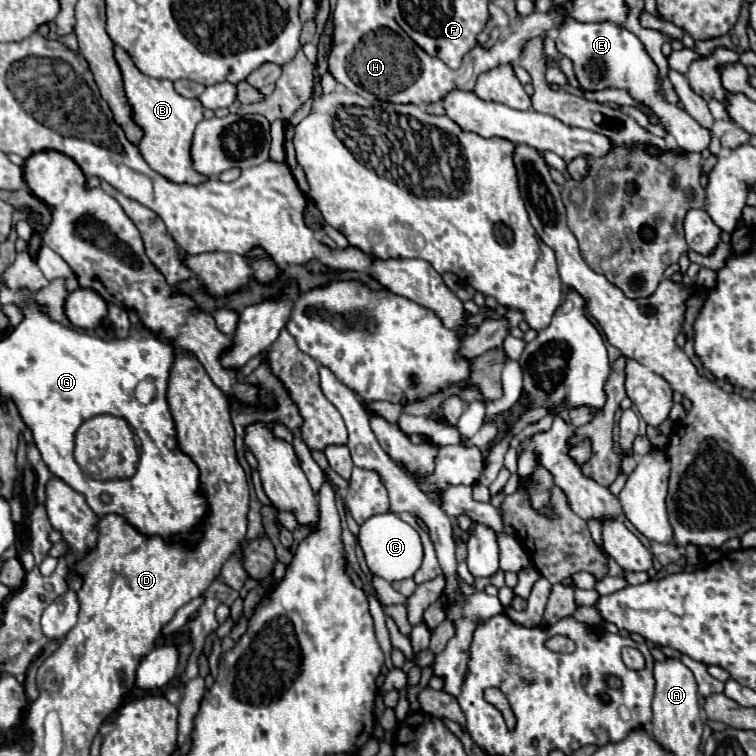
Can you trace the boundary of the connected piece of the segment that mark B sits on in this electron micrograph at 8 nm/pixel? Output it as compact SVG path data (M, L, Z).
M115 47L115 59L119 63L119 69L123 73L125 81L125 93L129 99L129 105L133 109L135 123L145 131L139 151L147 165L163 175L165 179L171 179L171 183L203 183L207 179L205 175L199 175L191 167L191 139L195 125L203 119L203 105L199 99L187 99L181 97L169 79L155 79L149 75L143 75L135 63L131 63L131 55L123 51L123 47Z

